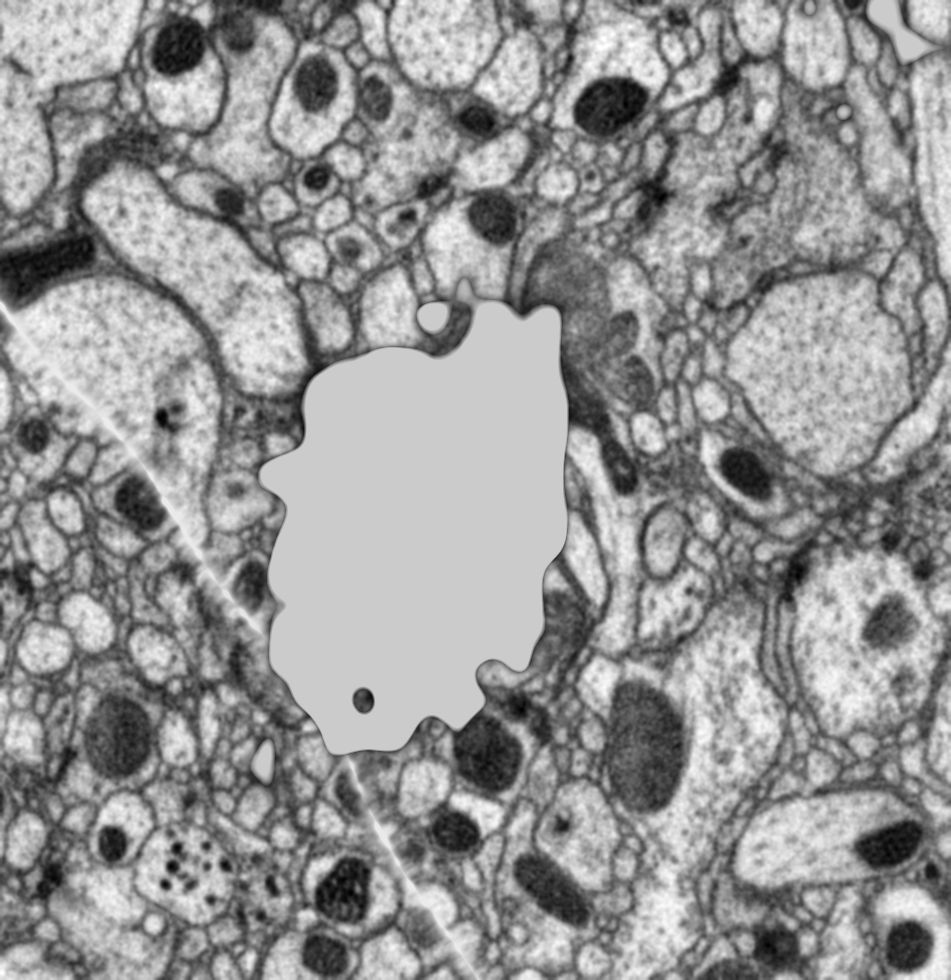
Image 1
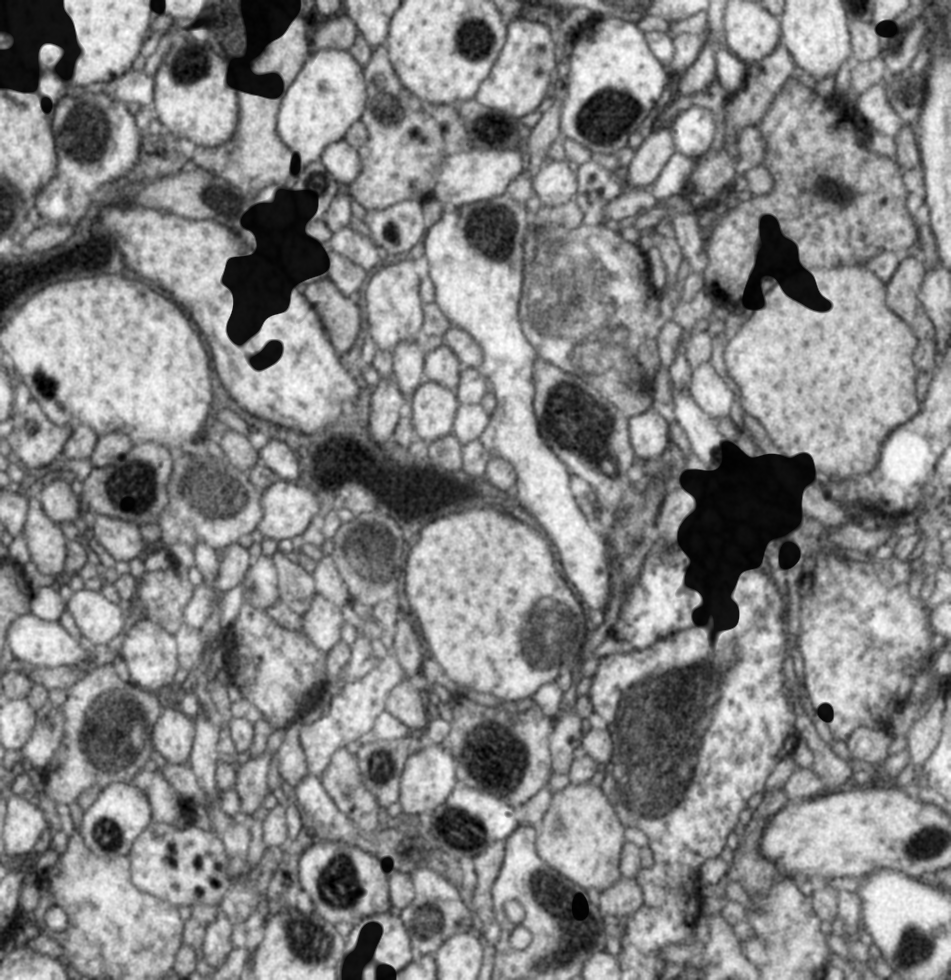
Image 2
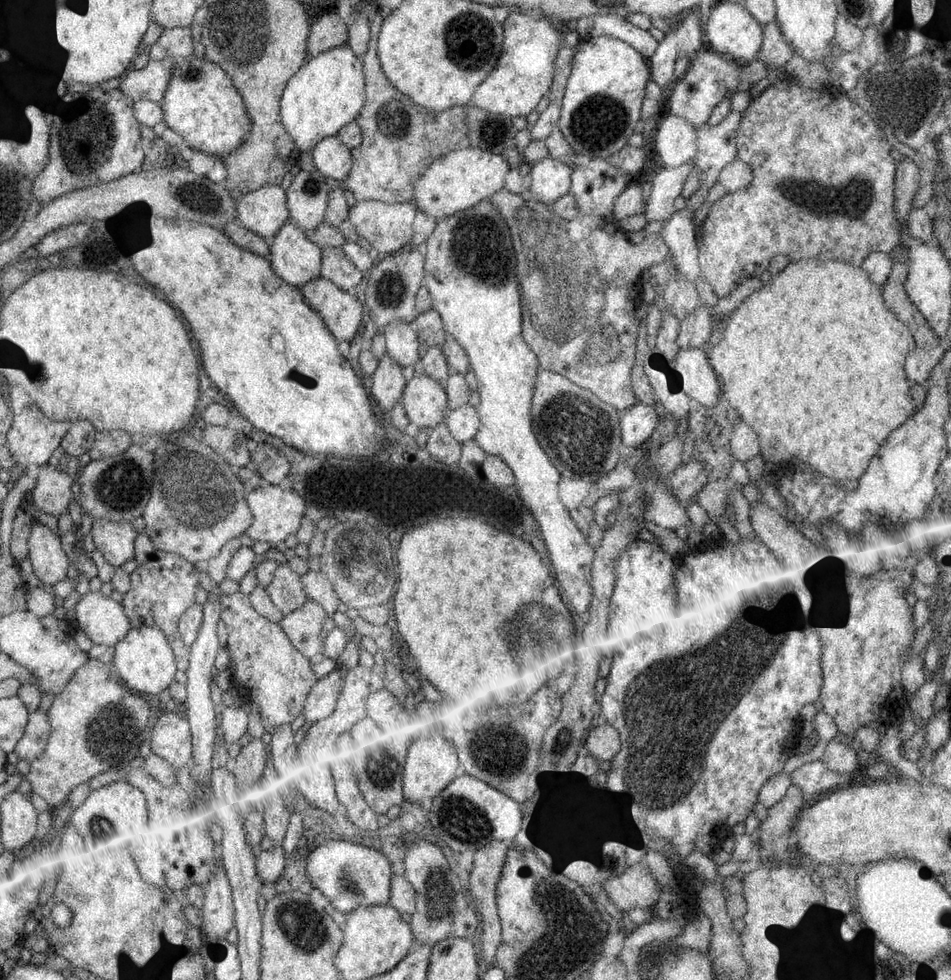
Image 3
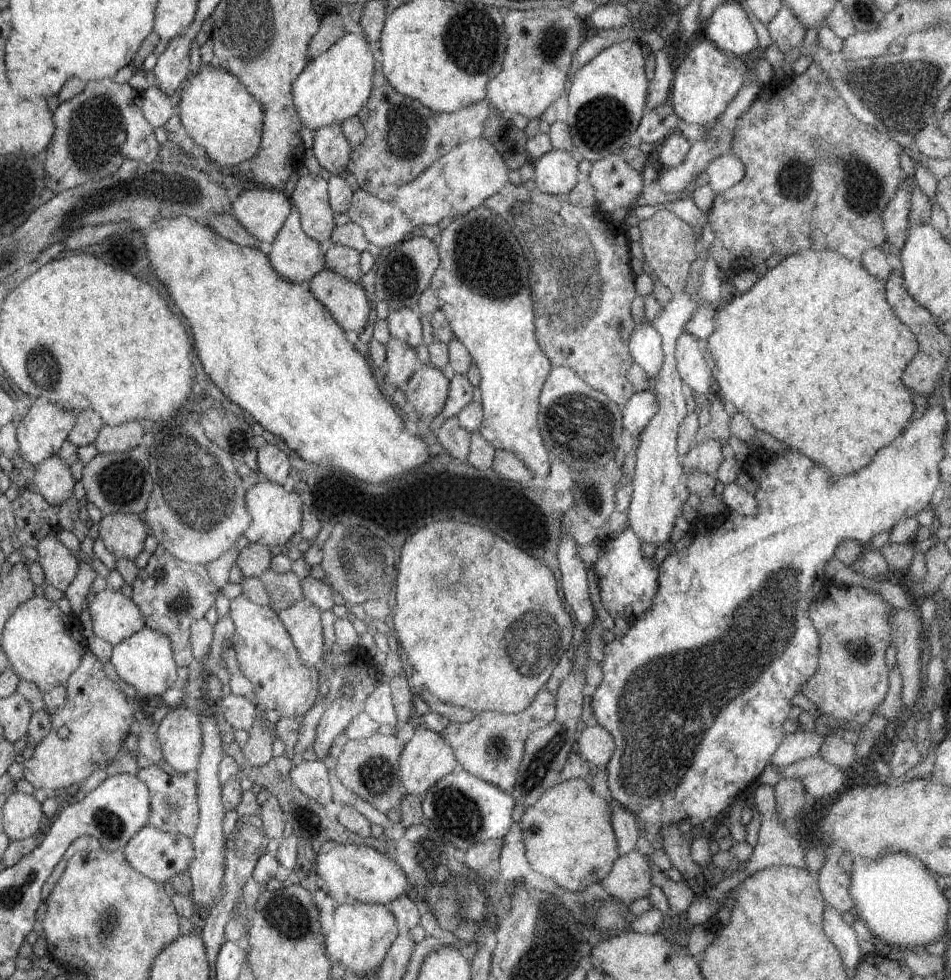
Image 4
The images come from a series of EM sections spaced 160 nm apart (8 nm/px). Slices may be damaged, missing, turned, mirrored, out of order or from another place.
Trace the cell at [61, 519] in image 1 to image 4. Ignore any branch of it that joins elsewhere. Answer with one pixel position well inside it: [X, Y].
[53, 481]

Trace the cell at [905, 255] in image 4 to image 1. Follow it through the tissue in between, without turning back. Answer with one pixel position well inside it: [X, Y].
[934, 308]

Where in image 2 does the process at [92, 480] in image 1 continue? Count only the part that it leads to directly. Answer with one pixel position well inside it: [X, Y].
[112, 448]

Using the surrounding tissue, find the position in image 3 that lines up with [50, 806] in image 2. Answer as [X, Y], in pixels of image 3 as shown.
[45, 808]

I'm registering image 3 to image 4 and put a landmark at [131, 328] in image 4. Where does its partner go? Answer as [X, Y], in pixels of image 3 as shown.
[126, 330]

